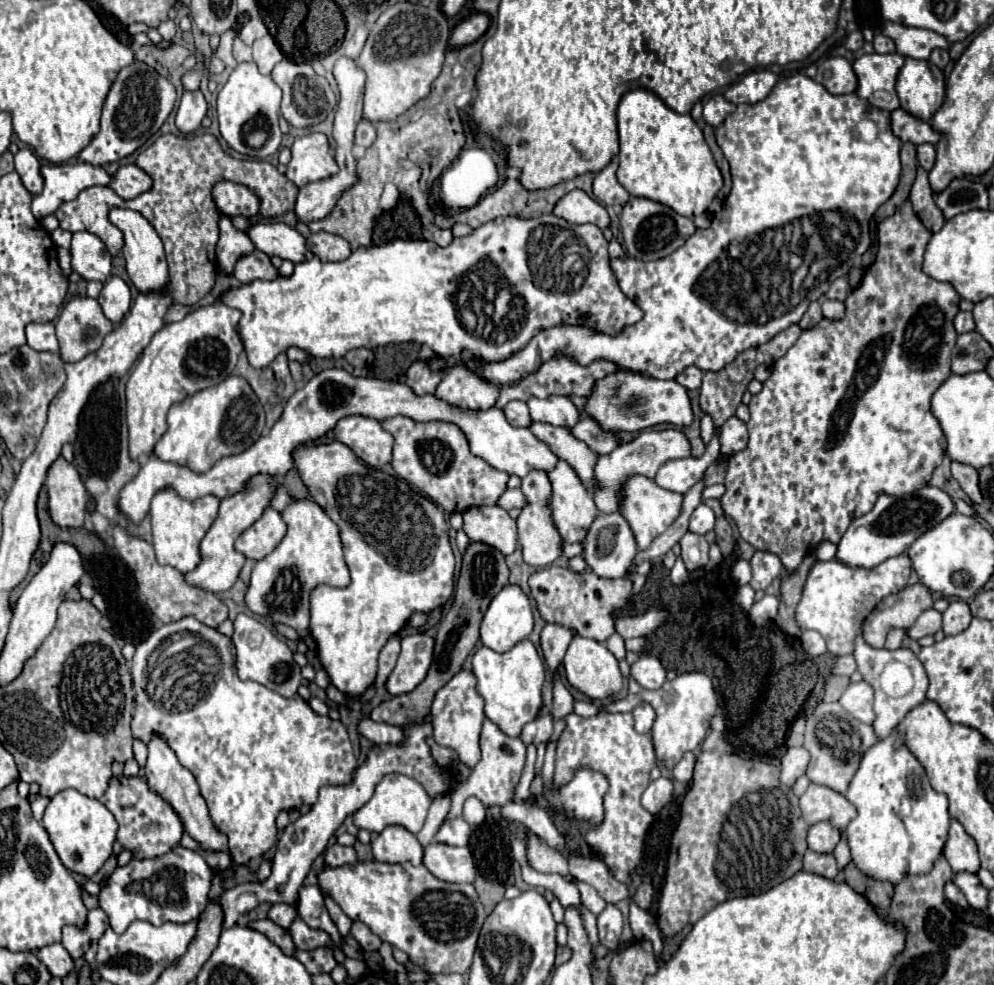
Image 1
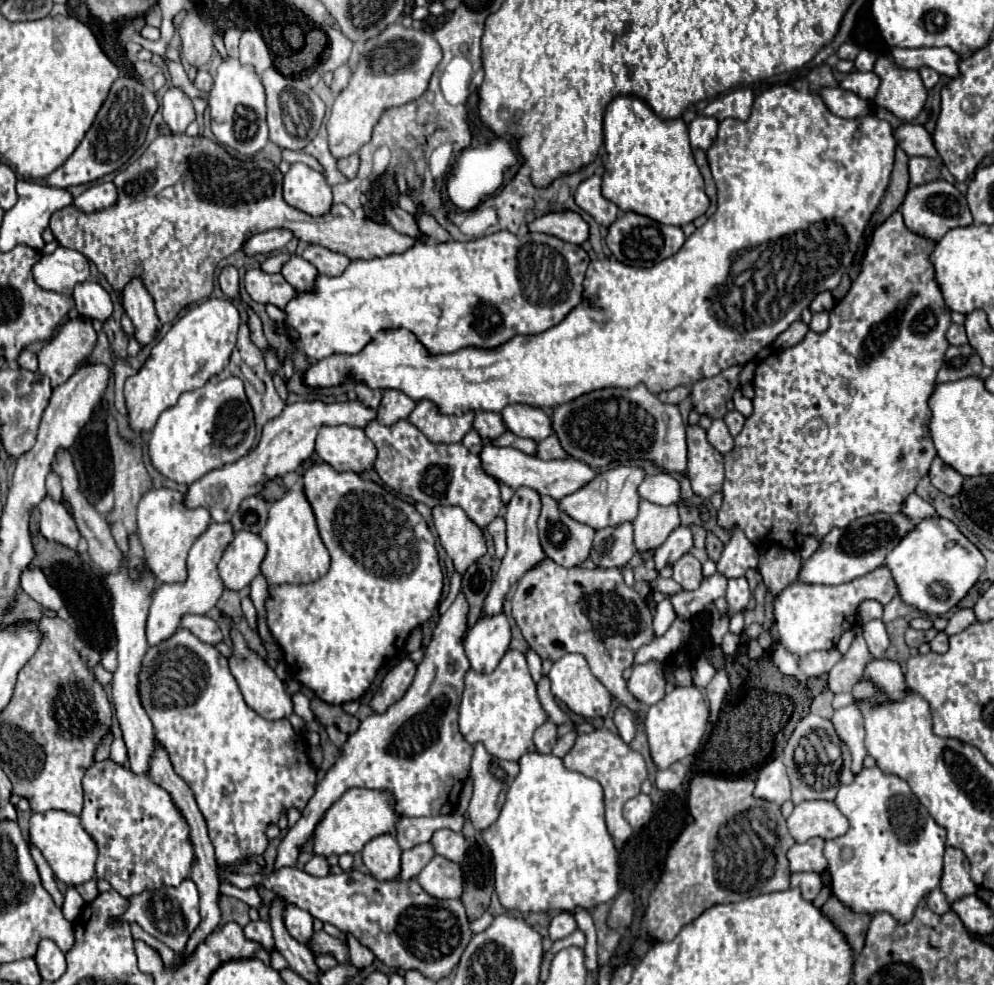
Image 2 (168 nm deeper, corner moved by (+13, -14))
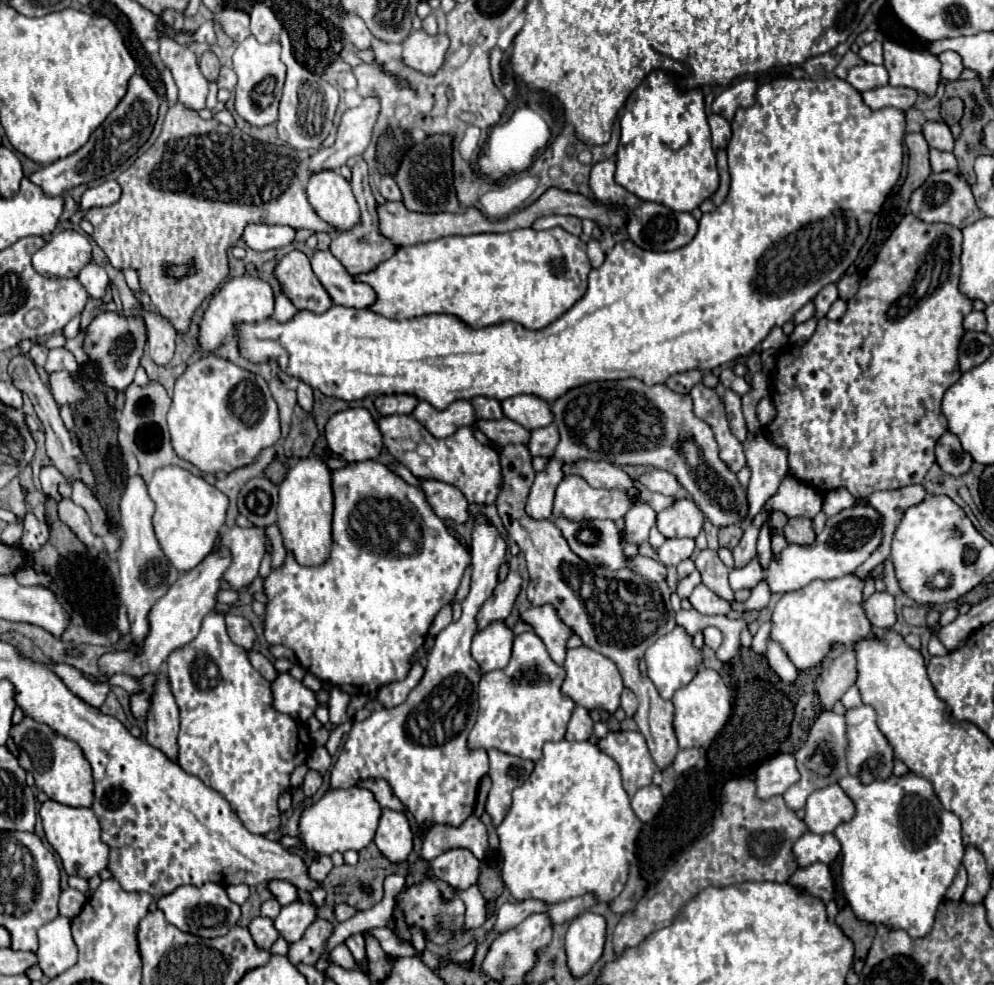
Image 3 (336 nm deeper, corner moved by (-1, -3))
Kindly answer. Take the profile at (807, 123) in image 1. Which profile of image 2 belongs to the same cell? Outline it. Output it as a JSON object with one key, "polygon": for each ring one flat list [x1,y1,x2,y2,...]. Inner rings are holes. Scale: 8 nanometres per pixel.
{"polygon":[[790,85,770,87,754,99,752,115,750,115,748,121,738,121,738,119,720,121,718,139,708,149,708,163,710,163,712,177,714,177,716,189,718,189,718,211,712,217,708,217,708,221,686,239,686,243,682,245,682,249,676,255,656,263,654,267,630,267,630,265,618,263,618,259,614,259,614,257,606,257,602,261,600,259,592,261,588,265,586,279,584,279,582,303,578,307,574,307,558,325,550,327,544,333,514,335,510,341,506,341,506,343,502,343,494,349,464,347,464,349,458,349,454,353,430,355,430,351,416,339,414,333,410,333,406,329,388,329,388,331,382,331,382,333,376,335,376,341,370,343,370,353,332,355,332,357,310,363,310,367,304,371,302,383,310,389,328,389,328,387,342,385,344,381,364,383,370,389,398,389,414,401,422,401,422,399,432,401,438,407,438,411,444,413,444,415,462,415,466,411,478,411,478,409,482,409,482,411,502,411,510,403,524,403,524,405,540,407,540,409,556,407,556,405,562,405,562,403,570,403,572,399,576,399,584,393,596,391,596,389,606,389,606,387,626,387,626,389,630,389,630,387,636,387,640,381,646,385,646,389,650,393,670,391,678,385,694,385,696,381,700,381,704,377,718,375,726,367,744,365,744,363,752,361,754,355,762,347,772,345,772,341,784,329,788,329,794,321,800,319,802,309,810,305,810,301,814,299,816,293,832,291,840,283,846,263,852,263,852,259,854,259,856,245,858,245,860,235,864,233,866,223,870,221,872,213,880,205,880,199,882,199,882,195,888,187,890,171,892,171,892,165,894,165,894,147,896,147,896,139,892,135,890,123,878,119,876,115,866,115,866,117,860,117,860,119,842,119,842,117,834,115,824,105,822,97,816,95,816,93,800,93,798,89,794,89]]}

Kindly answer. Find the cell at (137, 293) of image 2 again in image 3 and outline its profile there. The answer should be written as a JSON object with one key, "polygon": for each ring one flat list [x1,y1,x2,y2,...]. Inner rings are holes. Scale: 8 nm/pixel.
{"polygon":[[156,310,144,312,146,332,148,332,148,348,150,356,156,364,168,364,174,356,174,338,176,330,166,316]]}

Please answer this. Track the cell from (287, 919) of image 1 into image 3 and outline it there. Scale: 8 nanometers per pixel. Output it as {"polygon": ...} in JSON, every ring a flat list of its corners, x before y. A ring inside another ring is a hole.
{"polygon":[[258,916,258,918,254,918,252,922,250,922,250,934,252,934,252,938,254,938,254,942,258,944,258,946,262,946,262,948,270,948,276,940,278,940,278,936,280,936,280,932,274,928,274,920,272,918,264,918,264,916]]}

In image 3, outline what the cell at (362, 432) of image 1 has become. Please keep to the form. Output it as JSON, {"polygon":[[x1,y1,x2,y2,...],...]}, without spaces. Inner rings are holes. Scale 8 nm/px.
{"polygon":[[348,408,336,412,326,422,328,448,346,462,376,460,382,444,382,434,366,408]]}

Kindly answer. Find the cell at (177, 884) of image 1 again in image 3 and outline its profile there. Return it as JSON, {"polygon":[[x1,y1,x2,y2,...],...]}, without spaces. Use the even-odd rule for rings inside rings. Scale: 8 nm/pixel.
{"polygon":[[206,882,202,886,180,886,174,892,158,898,156,904,164,912,170,924,174,924,182,932,188,932,200,938,224,936,240,918,240,906,228,898,226,890,220,884,214,884,214,882]]}

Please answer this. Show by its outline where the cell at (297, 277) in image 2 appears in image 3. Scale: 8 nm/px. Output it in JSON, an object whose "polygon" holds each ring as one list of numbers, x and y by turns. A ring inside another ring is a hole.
{"polygon":[[316,250,310,258,310,264,312,272,326,288,334,304,368,308,368,304,372,304,372,300,376,298,372,288,368,288,368,284,356,284,352,276,346,272,346,268,330,252]]}

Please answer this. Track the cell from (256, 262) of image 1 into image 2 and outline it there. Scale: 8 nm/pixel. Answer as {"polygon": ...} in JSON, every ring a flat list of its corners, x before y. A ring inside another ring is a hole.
{"polygon":[[250,269,244,277,244,285,248,295,262,305,276,305,280,311,286,309,286,303,294,299,296,289,286,283,280,273,264,273,262,269]]}

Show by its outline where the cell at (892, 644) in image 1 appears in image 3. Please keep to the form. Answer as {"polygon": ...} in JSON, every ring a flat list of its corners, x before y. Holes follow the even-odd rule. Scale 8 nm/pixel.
{"polygon":[[874,592,866,602,864,610,874,628,888,630,896,624,896,602,888,592]]}

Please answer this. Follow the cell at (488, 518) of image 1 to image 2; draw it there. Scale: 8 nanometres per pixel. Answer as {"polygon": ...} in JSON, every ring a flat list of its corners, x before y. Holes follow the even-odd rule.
{"polygon":[[432,507,432,519,440,537,440,545,454,561,456,571,464,575,466,567,486,553,480,527,470,521,460,507]]}

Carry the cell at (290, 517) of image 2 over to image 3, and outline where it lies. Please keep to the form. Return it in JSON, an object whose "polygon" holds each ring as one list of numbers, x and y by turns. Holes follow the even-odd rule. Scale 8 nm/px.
{"polygon":[[318,456,302,458,290,468,278,488,278,528,286,552,290,552,302,566,320,566,330,558,332,548,332,484,330,470]]}

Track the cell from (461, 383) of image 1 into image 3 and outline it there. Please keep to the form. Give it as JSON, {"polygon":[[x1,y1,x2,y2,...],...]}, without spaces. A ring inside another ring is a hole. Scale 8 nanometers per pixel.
{"polygon":[[422,400,422,402,418,402,418,406,414,408,412,414,436,438,452,436,452,432,456,432,458,428,474,426,478,420,474,406,468,400,456,400,446,410,436,410,432,404]]}

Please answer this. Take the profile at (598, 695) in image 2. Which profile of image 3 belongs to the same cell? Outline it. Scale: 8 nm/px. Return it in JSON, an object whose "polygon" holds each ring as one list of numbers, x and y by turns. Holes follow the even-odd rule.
{"polygon":[[580,646,580,648,568,650,564,670,566,670,566,678,562,684,562,692,566,696,570,696,576,704,580,704,588,710,596,708,596,710,616,712,616,708,620,706,620,694,622,694,624,686,622,686,620,672,612,660,608,660,600,652,594,652,588,646]]}

